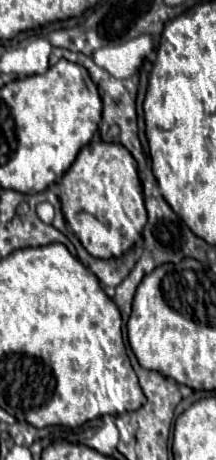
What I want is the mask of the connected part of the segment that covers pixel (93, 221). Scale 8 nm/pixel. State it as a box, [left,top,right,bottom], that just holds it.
[61,143,147,259]

